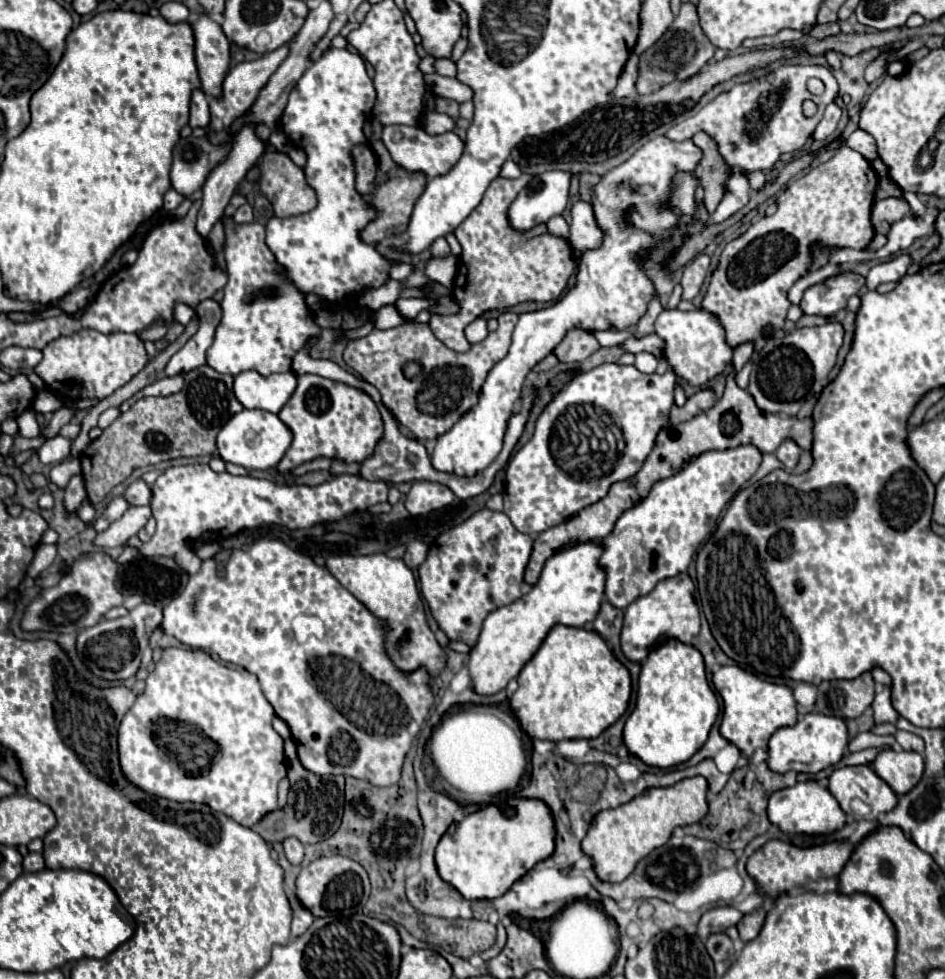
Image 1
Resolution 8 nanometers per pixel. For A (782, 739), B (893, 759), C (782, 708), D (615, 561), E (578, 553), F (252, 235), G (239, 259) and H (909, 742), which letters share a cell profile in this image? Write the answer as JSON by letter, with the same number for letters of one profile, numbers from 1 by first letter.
{"A":1,"B":2,"C":3,"D":4,"E":5,"F":6,"G":6,"H":7}

